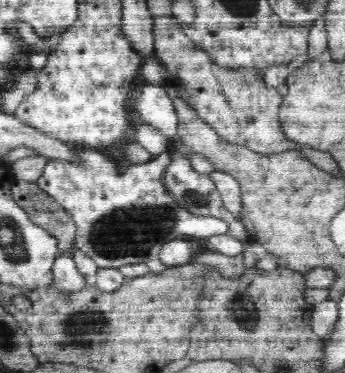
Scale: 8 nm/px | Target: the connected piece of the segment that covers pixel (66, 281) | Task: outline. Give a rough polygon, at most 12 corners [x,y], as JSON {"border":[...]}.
{"border":[[72,251],[54,264],[54,286],[71,292],[92,284]]}

